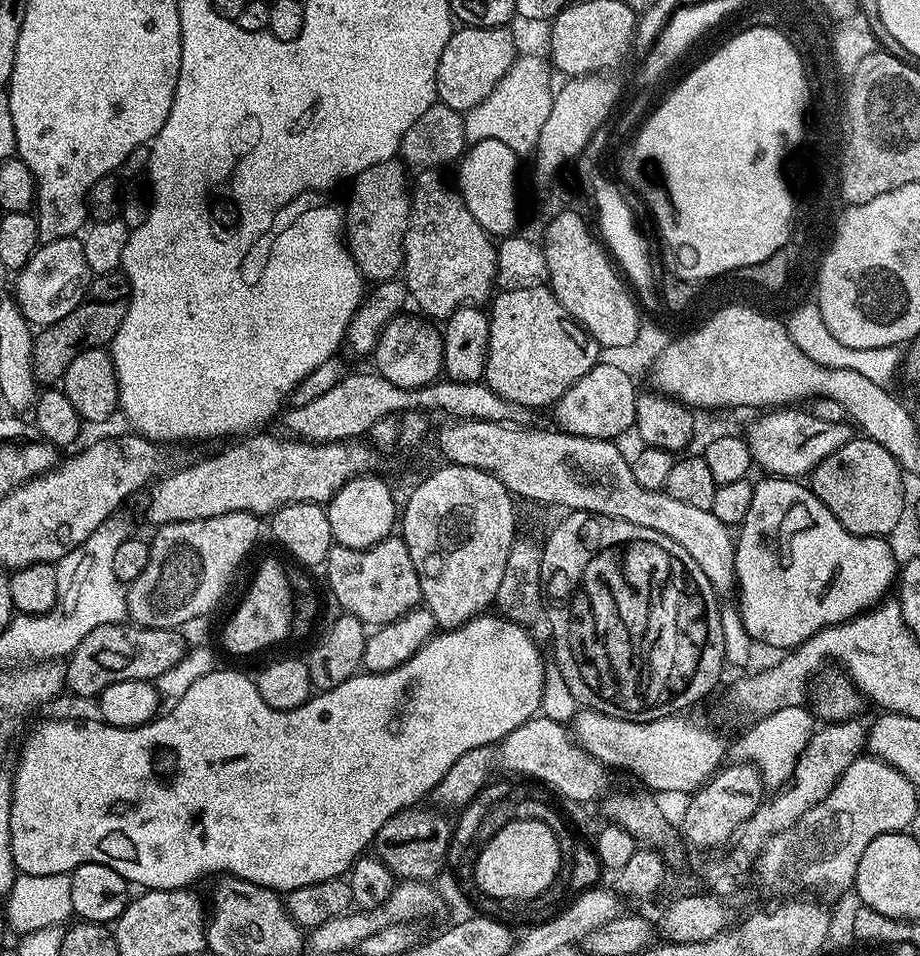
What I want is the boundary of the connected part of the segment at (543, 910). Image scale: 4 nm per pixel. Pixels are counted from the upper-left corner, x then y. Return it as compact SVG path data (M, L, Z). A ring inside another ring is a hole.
M524 798L524 808L520 808L520 816L544 816L544 822L548 820L546 826L550 826L550 830L554 830L554 834L558 838L558 846L560 847L560 873L556 876L556 880L542 894L538 894L532 900L494 900L491 898L481 899L479 911L483 915L493 917L501 922L509 922L508 920L525 920L525 925L545 924L547 920L552 920L559 914L560 909L565 907L573 898L585 892L587 888L593 887L597 883L596 880L602 875L600 860L591 847L588 848L583 839L570 827L569 821L563 815L560 816L557 809L549 804L547 808L540 808L540 798Z

